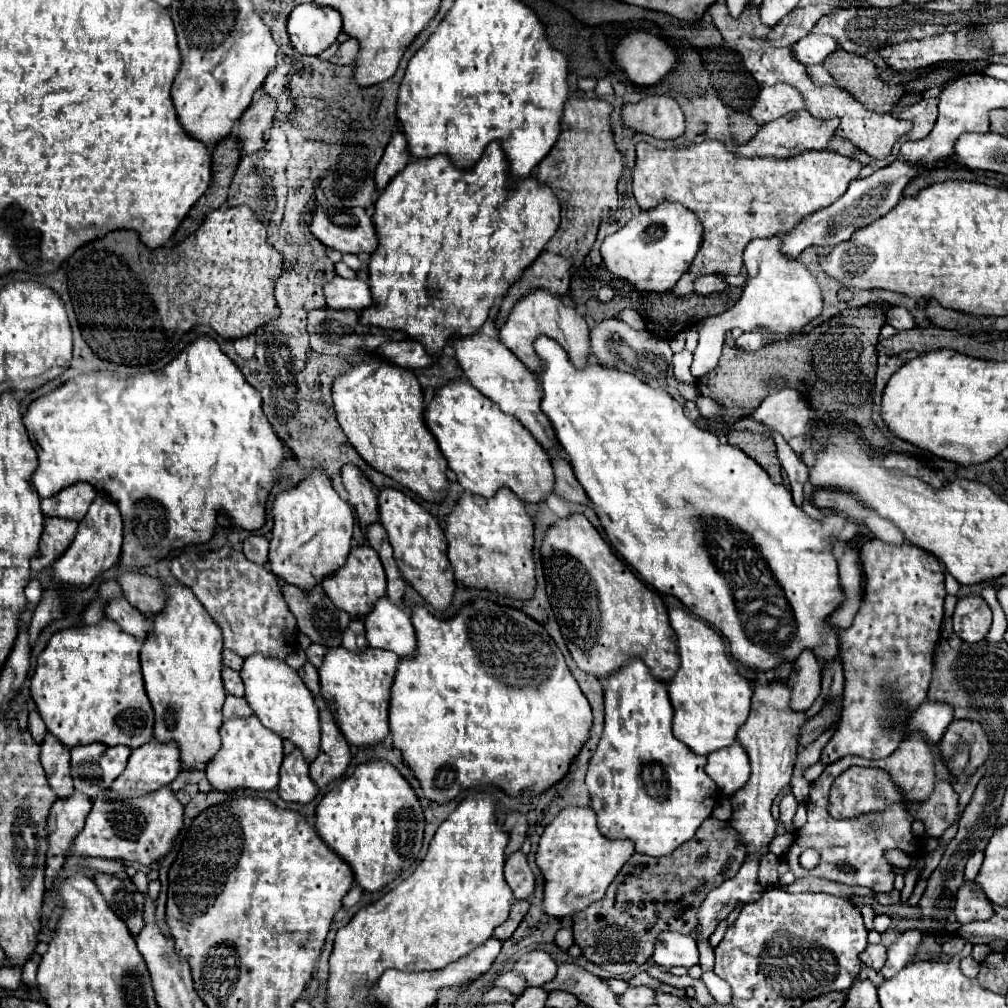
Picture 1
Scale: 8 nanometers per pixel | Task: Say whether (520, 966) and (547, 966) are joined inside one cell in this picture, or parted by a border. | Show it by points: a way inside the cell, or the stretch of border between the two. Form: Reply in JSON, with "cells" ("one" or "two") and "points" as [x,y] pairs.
{"cells":"one","points":[[534,965]]}

